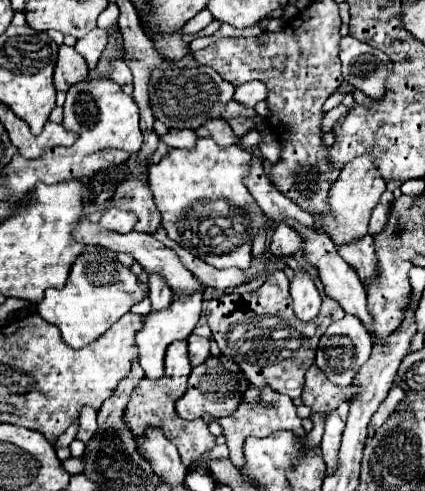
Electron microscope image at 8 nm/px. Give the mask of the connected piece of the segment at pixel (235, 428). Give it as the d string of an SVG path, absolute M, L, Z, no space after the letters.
M262 388L260 394L258 394L258 402L242 402L240 408L232 416L220 418L216 422L224 428L224 438L226 438L226 444L230 448L230 460L238 468L244 466L242 446L244 446L246 438L250 438L250 436L264 438L264 436L270 436L270 434L274 434L278 430L294 432L294 436L300 436L300 438L306 434L304 428L302 428L302 420L296 414L296 406L292 404L292 398L288 398L284 394L278 394L272 388Z

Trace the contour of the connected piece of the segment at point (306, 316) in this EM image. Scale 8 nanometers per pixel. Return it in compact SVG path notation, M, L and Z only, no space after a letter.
M296 274L294 282L290 284L290 294L294 300L292 306L294 306L294 314L298 320L308 322L318 316L322 298L320 298L320 292L318 292L316 284L312 282L310 274L304 274L304 276Z

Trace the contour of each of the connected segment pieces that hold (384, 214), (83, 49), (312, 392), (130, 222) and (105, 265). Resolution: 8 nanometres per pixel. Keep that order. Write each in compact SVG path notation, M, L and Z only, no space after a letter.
M378 204L372 212L372 218L370 218L370 228L368 228L368 234L370 236L376 236L376 232L380 232L380 228L384 228L386 220L388 220L388 212L390 212L390 206L382 206Z
M94 28L84 38L80 38L74 48L76 48L78 54L84 56L84 60L90 66L90 70L94 70L98 60L100 60L100 56L102 56L102 52L104 52L106 42L108 42L108 34L104 30L100 30L100 28Z
M312 364L306 372L306 382L304 382L304 392L302 392L302 402L310 406L312 414L322 414L328 416L332 414L342 402L352 402L352 396L356 396L356 382L352 382L348 388L340 388L332 384L320 368Z
M116 206L108 208L100 220L100 226L106 228L106 230L114 230L114 232L132 232L134 230L134 224L136 224L136 216L134 212L128 212L128 210L120 210Z
M88 246L86 252L74 260L66 286L60 290L46 290L44 300L38 304L38 314L60 328L62 338L70 348L80 350L102 336L144 296L146 292L142 292L138 276L122 266L112 250L96 250L94 246Z

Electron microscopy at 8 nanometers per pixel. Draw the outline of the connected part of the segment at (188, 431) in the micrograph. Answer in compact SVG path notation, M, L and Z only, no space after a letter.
M184 340L172 342L168 346L166 360L164 360L164 376L160 380L142 378L130 396L128 408L124 408L124 422L128 424L128 430L132 432L134 440L140 440L140 436L144 436L144 432L148 428L160 428L164 432L164 436L172 444L176 444L182 464L186 468L190 468L194 462L206 458L208 452L216 446L216 436L210 432L208 424L202 418L192 421L184 420L174 410L176 400L186 392L186 382L188 382L190 370L192 370L192 366L188 360L188 344Z

